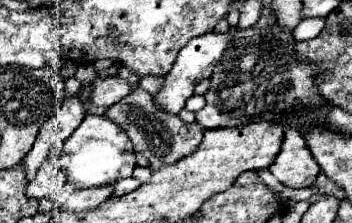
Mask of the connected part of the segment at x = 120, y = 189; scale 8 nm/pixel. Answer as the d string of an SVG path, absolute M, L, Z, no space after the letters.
M130 176L130 178L124 178L124 180L116 182L116 186L114 186L114 192L112 192L112 198L116 198L116 196L124 196L124 194L128 194L128 192L136 190L138 186L140 186L140 180L138 180L138 178L134 178L134 176Z

